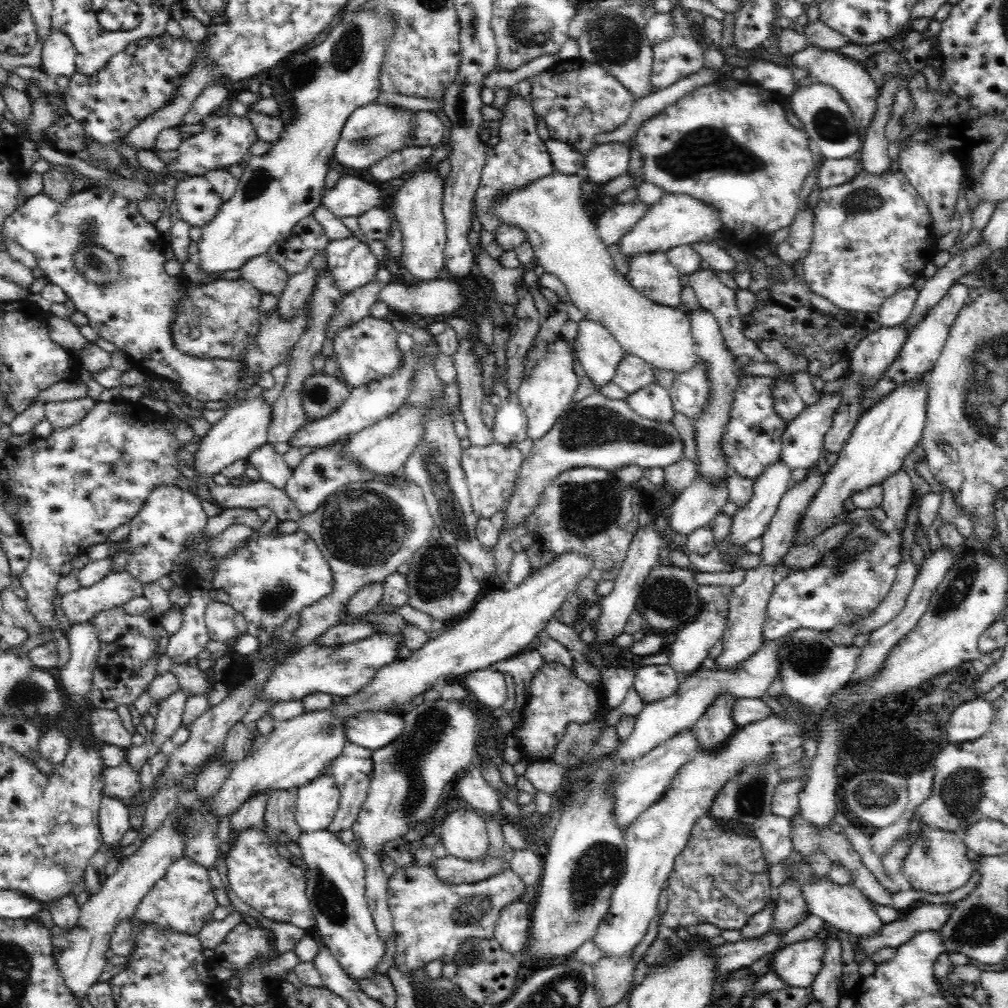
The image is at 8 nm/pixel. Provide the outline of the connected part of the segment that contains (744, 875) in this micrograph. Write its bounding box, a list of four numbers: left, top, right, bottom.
[658,814,773,930]

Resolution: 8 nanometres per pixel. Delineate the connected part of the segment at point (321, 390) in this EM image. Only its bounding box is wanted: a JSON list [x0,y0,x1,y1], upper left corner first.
[301,370,349,419]

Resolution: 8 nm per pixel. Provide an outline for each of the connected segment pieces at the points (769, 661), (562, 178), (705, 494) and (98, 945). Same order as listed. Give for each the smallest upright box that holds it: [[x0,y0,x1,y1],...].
[[619,642,780,760],[490,170,698,376],[667,478,728,536],[50,810,185,1001]]

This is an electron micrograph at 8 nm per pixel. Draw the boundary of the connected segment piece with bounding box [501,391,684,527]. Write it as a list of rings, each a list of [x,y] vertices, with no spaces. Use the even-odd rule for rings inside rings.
[[[594,392],[573,403],[560,415],[540,440],[533,442],[530,455],[523,462],[515,483],[515,491],[501,510],[505,526],[522,525],[522,520],[538,506],[540,494],[550,480],[572,468],[591,467],[613,473],[626,466],[666,468],[680,460],[683,440],[672,422],[660,422],[636,415],[625,400],[610,400]]]

